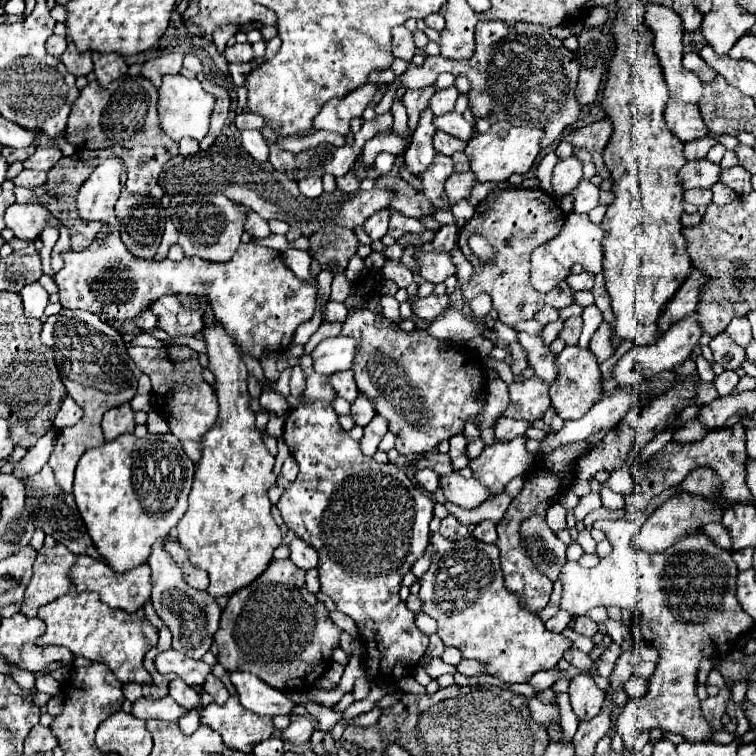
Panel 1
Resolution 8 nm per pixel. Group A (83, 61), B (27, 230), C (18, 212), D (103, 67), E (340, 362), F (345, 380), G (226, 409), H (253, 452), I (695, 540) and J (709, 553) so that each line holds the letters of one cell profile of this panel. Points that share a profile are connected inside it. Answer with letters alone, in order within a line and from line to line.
A
B C
D
E
F
G H
I J

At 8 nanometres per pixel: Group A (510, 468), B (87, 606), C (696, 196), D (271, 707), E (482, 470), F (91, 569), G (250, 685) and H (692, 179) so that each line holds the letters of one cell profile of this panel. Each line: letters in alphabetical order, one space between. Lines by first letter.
A E
B
C
D G
F
H

